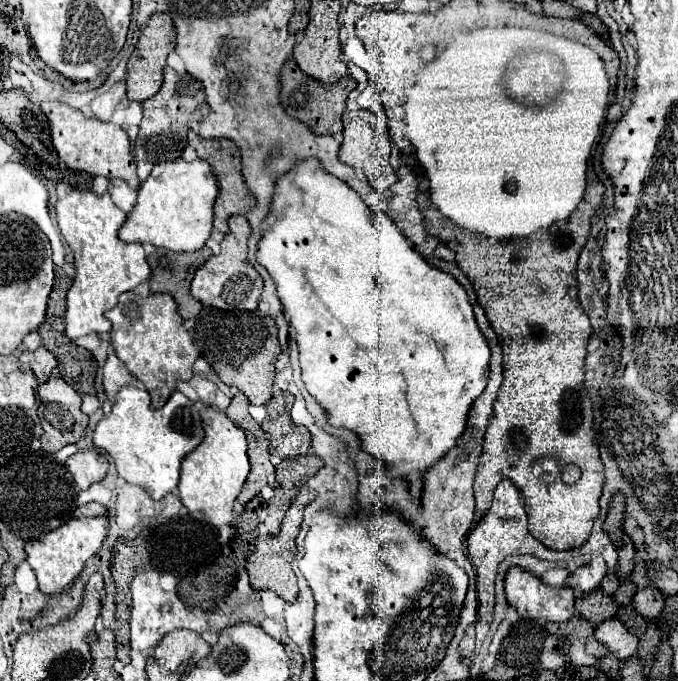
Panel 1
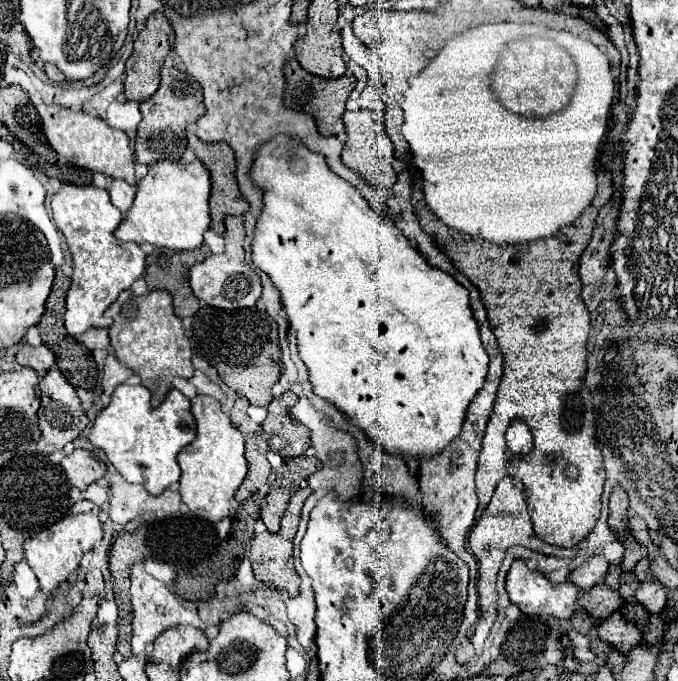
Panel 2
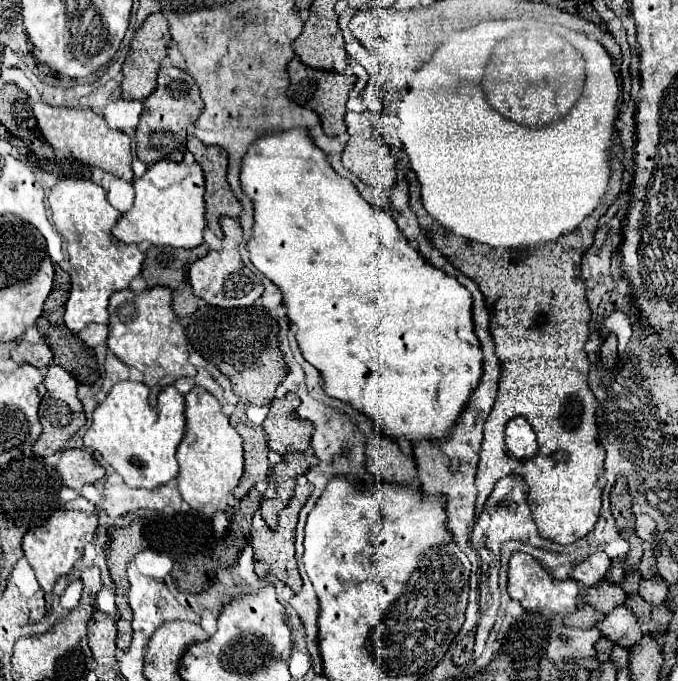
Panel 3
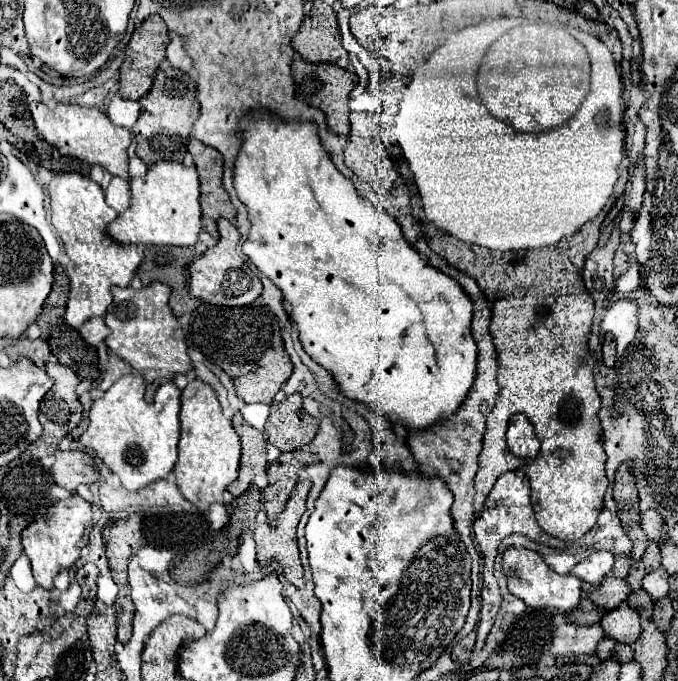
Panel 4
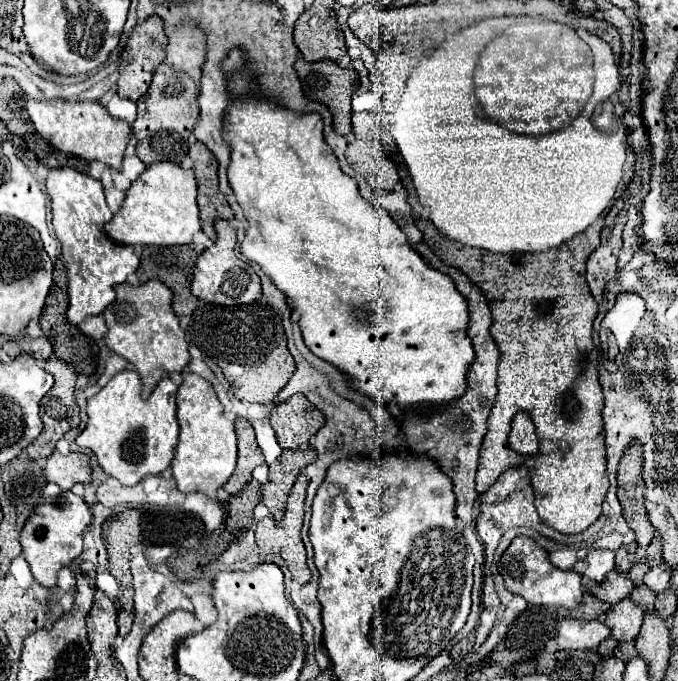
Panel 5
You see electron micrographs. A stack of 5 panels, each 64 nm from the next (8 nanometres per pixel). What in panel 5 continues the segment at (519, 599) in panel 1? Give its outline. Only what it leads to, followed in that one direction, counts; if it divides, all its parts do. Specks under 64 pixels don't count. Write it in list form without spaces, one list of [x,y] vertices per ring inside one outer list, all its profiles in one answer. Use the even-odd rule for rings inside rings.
[[[514,538],[498,562],[506,590],[522,596],[532,606],[576,608],[582,602],[582,578],[574,570],[558,570],[550,564],[548,552],[538,548],[530,538]]]

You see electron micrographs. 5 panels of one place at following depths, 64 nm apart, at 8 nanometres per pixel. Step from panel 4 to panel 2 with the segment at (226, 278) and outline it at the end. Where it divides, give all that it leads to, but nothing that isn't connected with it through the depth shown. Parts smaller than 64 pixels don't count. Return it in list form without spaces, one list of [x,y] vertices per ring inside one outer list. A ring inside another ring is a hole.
[[[240,216],[226,218],[226,250],[220,256],[208,256],[202,264],[196,264],[190,270],[190,286],[198,300],[204,300],[208,306],[222,310],[254,308],[256,300],[262,294],[260,276],[244,260],[244,220]]]

